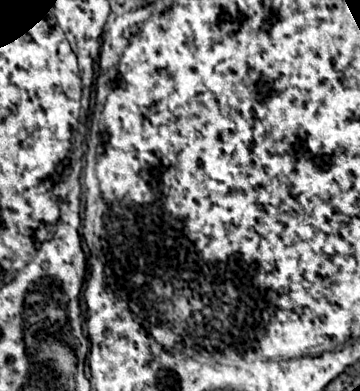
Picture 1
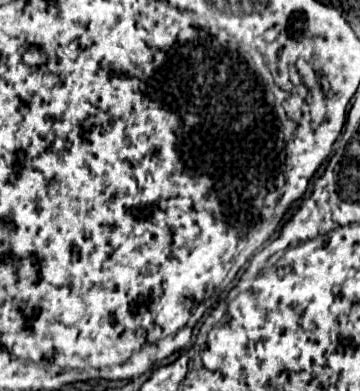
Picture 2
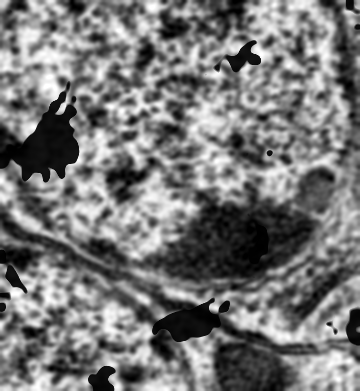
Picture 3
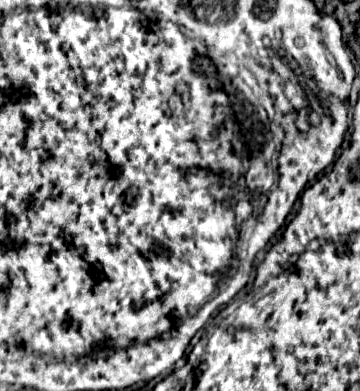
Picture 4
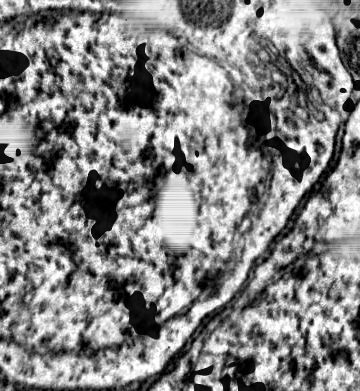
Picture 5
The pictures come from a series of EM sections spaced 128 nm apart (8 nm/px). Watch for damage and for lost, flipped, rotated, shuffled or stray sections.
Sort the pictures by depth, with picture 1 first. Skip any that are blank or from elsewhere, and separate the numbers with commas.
1, 2, 3, 4, 5

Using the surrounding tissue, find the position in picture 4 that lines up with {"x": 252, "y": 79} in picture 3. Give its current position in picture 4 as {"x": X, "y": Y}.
{"x": 83, "y": 99}

